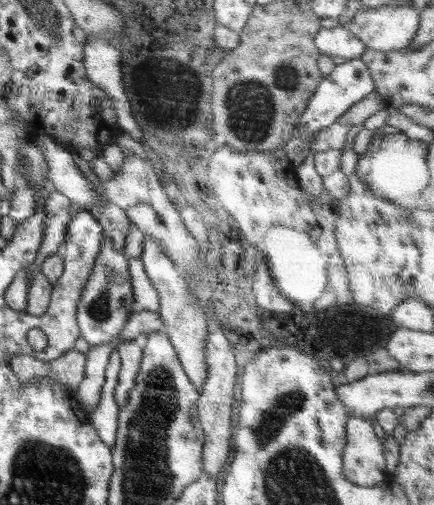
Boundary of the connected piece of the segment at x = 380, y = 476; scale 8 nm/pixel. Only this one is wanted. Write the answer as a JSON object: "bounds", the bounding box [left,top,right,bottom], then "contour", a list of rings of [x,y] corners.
{"bounds":[342,417,389,487],"contour":[[[348,417],[342,455],[343,478],[353,484],[371,487],[389,481],[384,447],[377,440],[372,420]]]}

